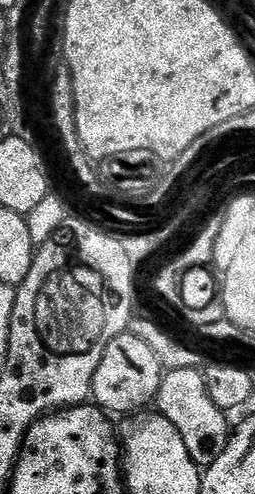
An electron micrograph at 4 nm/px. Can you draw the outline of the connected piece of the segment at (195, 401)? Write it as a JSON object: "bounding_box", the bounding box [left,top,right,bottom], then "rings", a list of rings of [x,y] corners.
{"bounding_box":[155,369,231,467],"rings":[[[170,369],[161,378],[155,402],[156,412],[165,417],[183,439],[196,465],[208,467],[223,455],[231,436],[226,412],[215,405],[201,369]]]}

